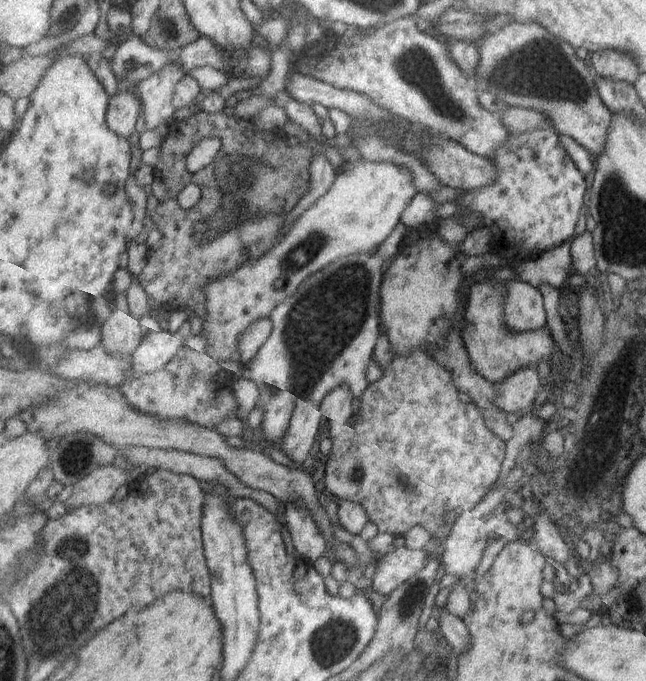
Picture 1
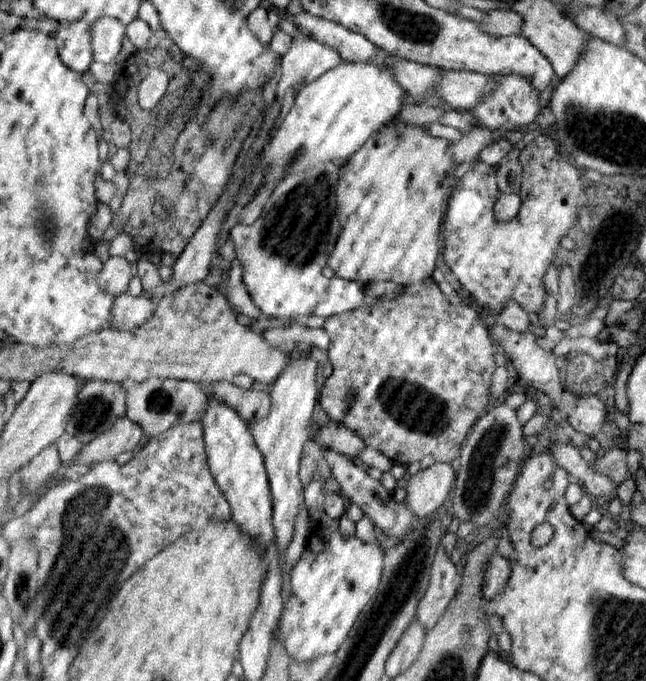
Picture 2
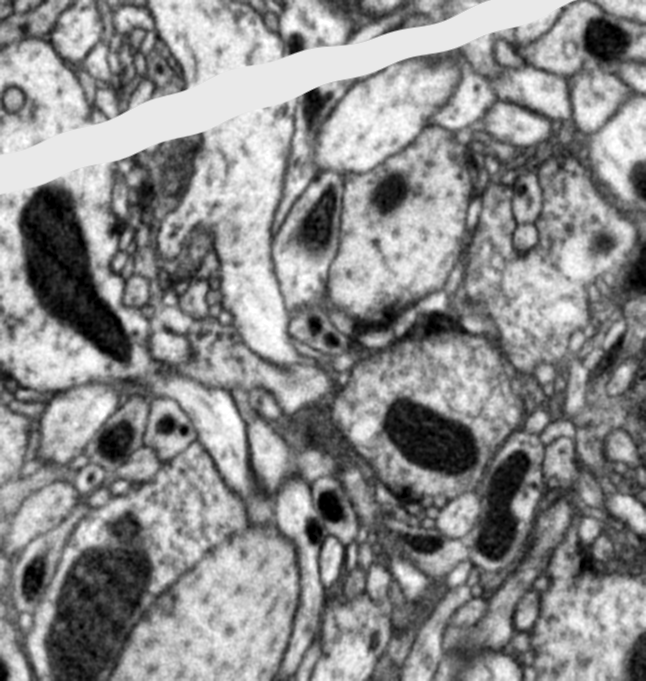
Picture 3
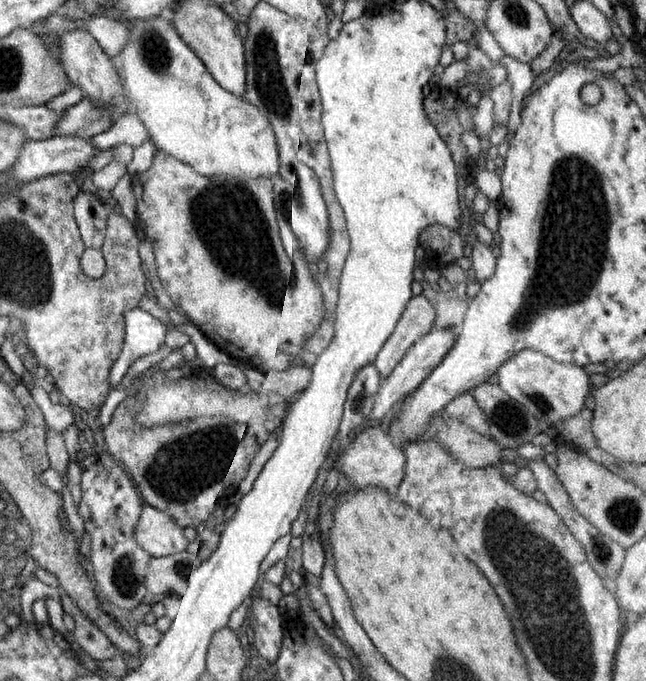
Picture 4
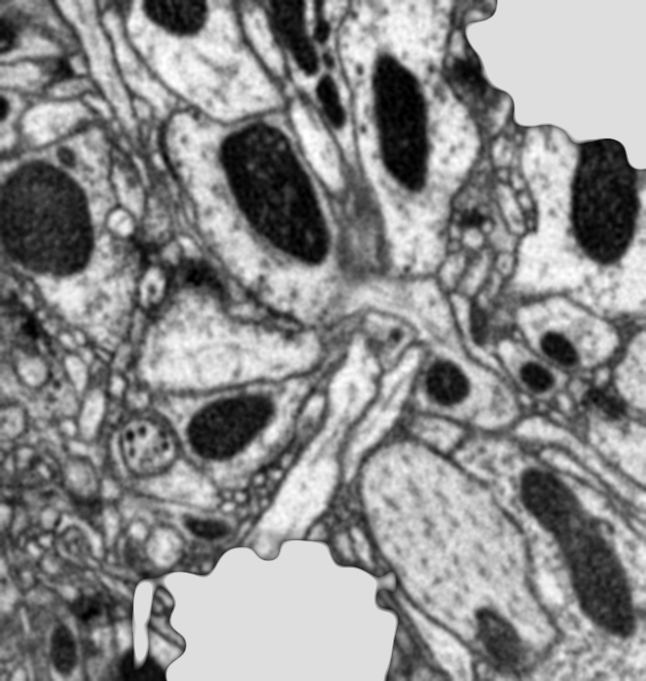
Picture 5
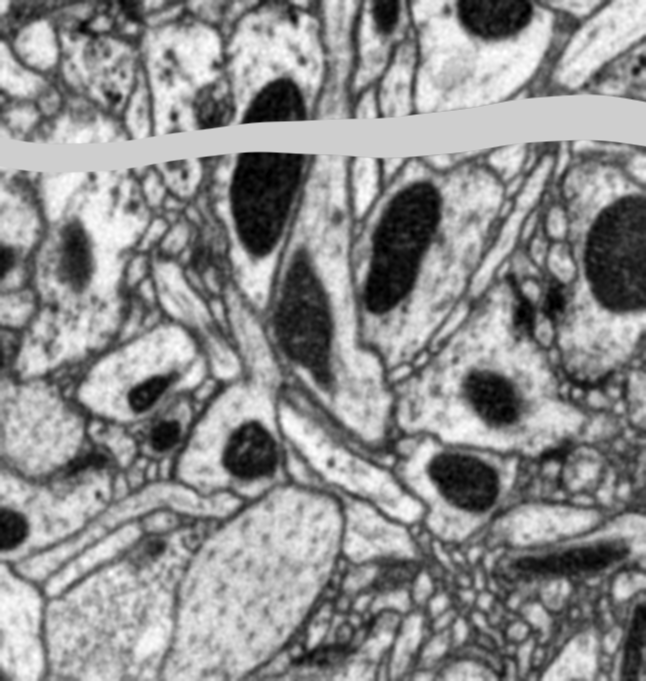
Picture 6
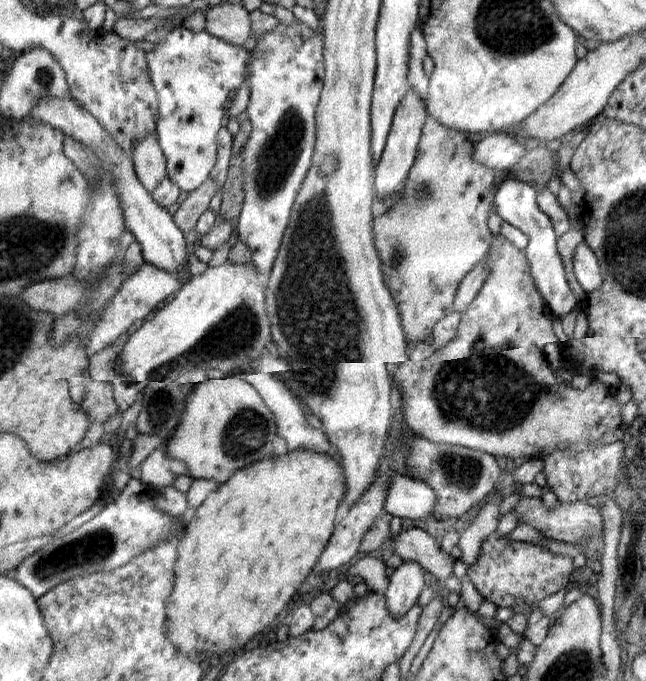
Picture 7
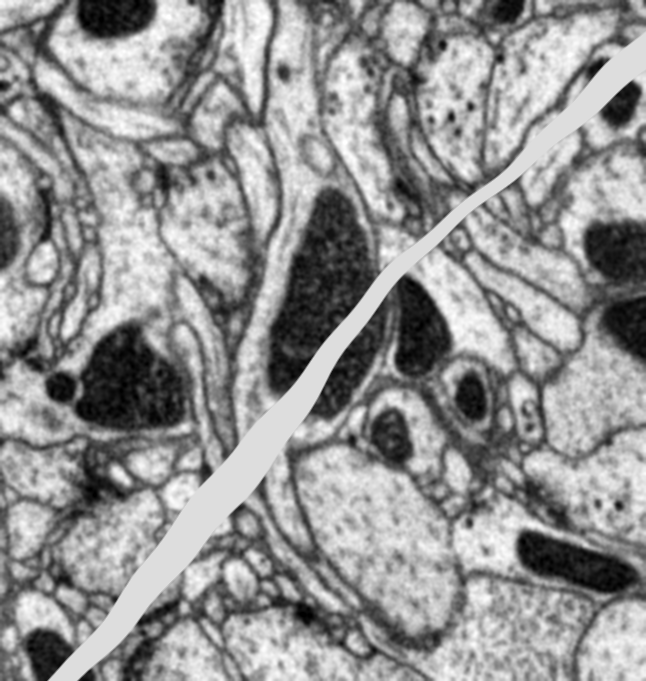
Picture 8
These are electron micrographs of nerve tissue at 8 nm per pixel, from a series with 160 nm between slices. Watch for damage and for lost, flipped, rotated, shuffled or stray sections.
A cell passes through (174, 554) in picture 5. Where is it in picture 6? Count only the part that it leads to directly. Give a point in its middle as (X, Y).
(535, 614)

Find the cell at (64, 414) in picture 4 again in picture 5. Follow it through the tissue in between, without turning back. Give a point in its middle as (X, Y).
(96, 401)

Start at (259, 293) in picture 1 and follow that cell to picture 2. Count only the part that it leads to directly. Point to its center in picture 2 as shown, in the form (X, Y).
(332, 117)

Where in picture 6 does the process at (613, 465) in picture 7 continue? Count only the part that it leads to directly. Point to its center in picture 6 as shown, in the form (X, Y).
(582, 466)

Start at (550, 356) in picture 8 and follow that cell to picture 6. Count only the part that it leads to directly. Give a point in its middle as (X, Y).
(124, 451)

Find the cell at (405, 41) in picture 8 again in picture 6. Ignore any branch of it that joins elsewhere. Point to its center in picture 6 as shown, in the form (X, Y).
(205, 5)

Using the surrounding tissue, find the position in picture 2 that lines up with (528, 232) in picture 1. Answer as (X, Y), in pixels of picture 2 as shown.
(489, 139)

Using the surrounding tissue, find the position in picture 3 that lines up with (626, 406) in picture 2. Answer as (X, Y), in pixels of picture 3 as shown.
(640, 436)

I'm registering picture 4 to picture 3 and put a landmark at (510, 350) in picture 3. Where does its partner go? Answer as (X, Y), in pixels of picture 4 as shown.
(116, 374)

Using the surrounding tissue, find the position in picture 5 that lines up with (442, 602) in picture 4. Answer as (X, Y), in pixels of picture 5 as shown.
(487, 568)

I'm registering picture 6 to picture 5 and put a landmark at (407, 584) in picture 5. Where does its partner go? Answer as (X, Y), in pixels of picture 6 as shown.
(286, 640)

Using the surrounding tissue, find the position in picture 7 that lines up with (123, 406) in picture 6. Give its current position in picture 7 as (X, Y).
(111, 389)

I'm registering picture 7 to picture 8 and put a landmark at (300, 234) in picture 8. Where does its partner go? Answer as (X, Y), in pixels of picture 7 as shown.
(351, 239)

